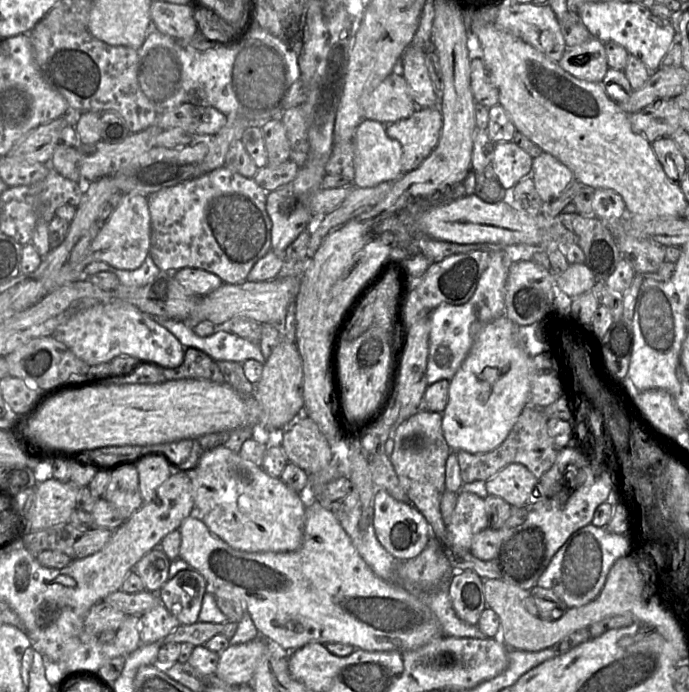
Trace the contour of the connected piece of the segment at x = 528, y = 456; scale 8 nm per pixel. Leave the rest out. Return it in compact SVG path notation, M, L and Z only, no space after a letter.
M526 406L505 441L491 452L471 454L464 450L455 451L463 483L478 480L487 481L512 463L524 465L539 480L552 467L558 454L554 441L548 433L548 419L543 414L542 409Z

